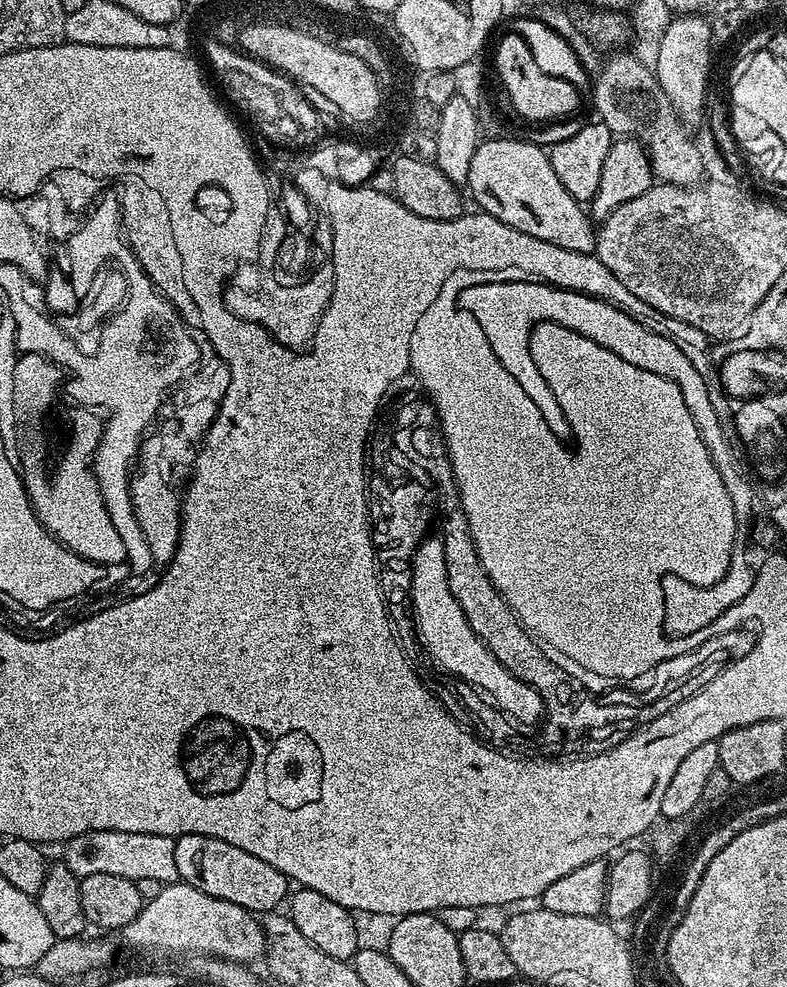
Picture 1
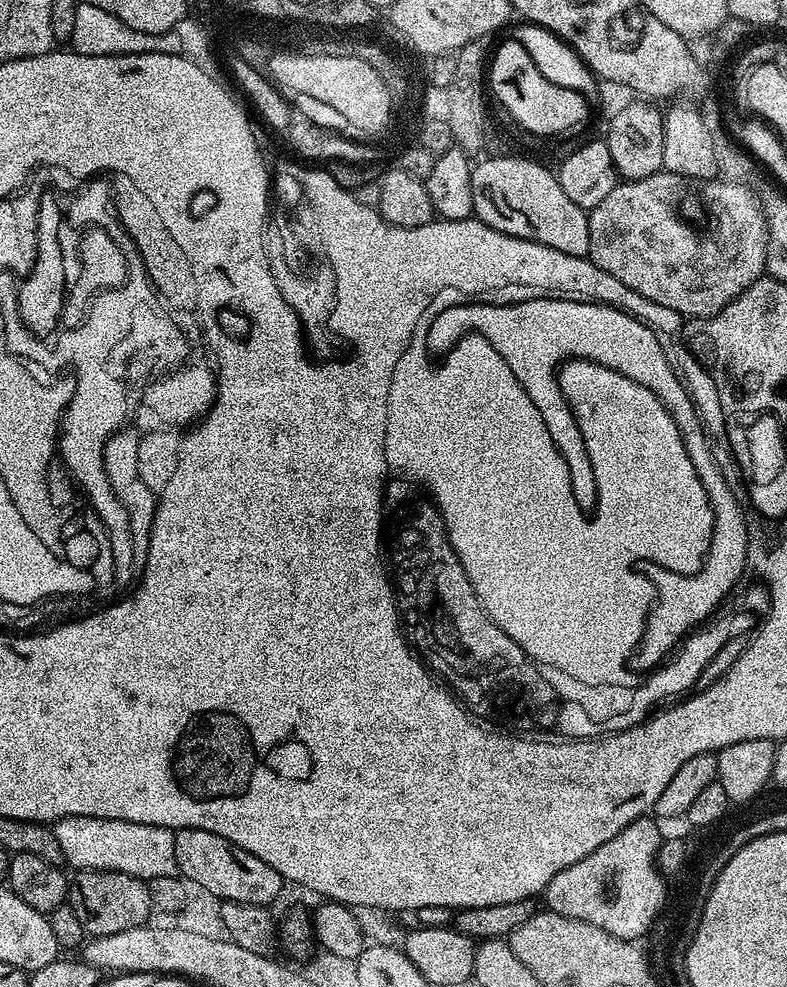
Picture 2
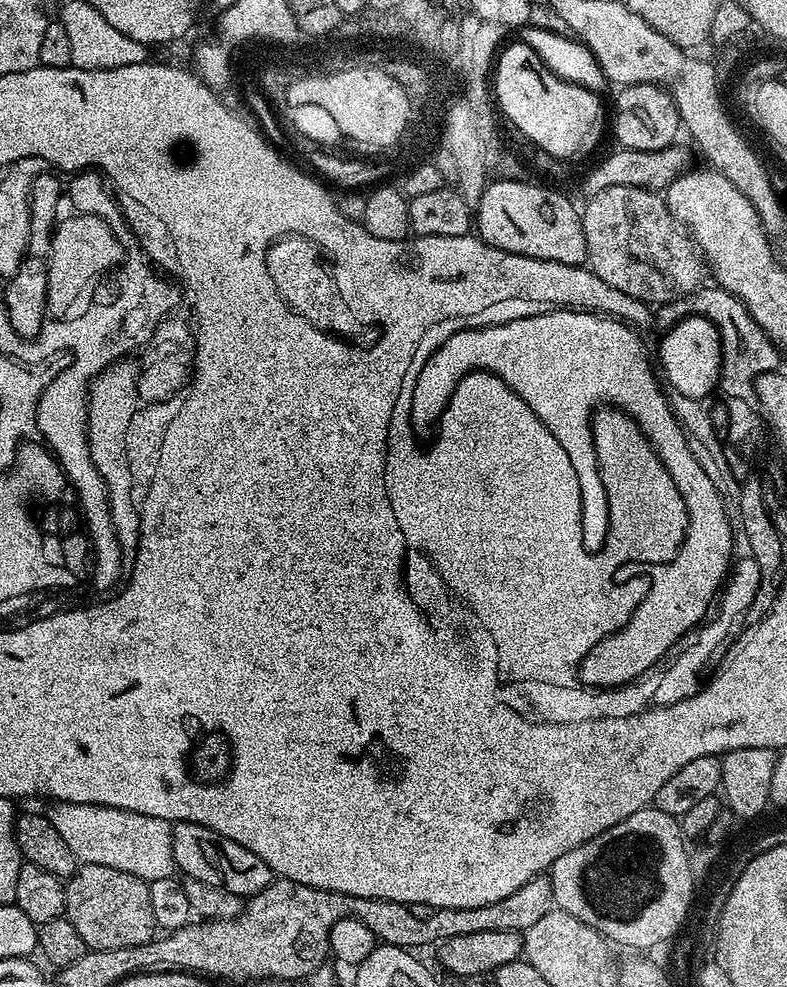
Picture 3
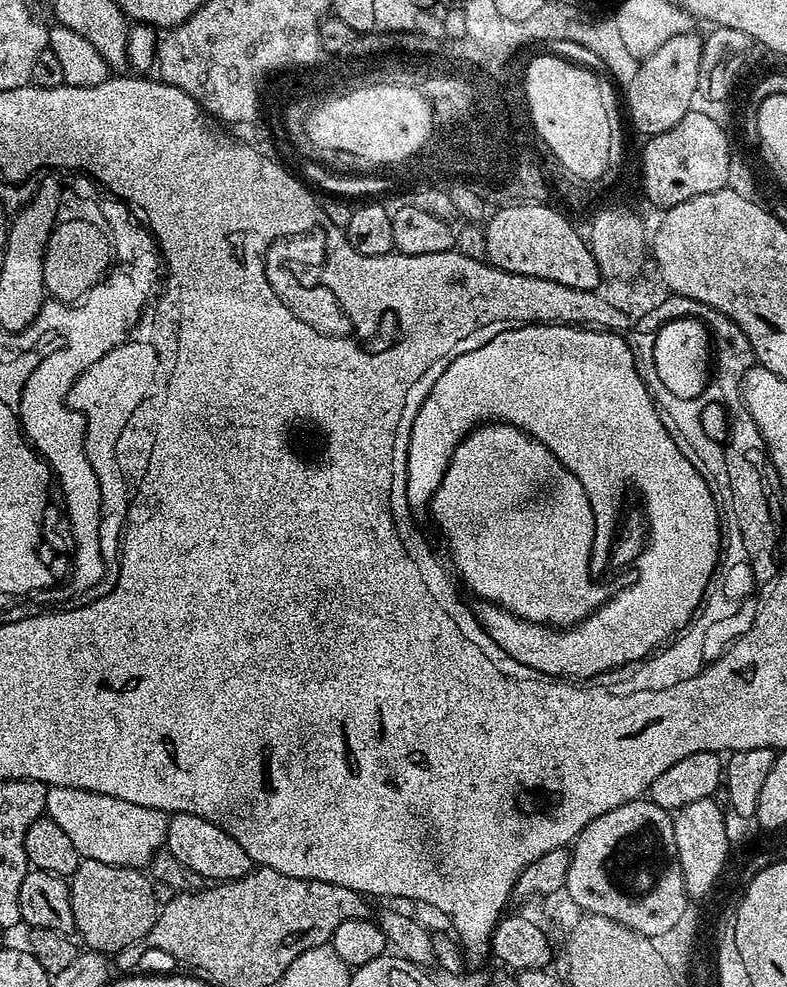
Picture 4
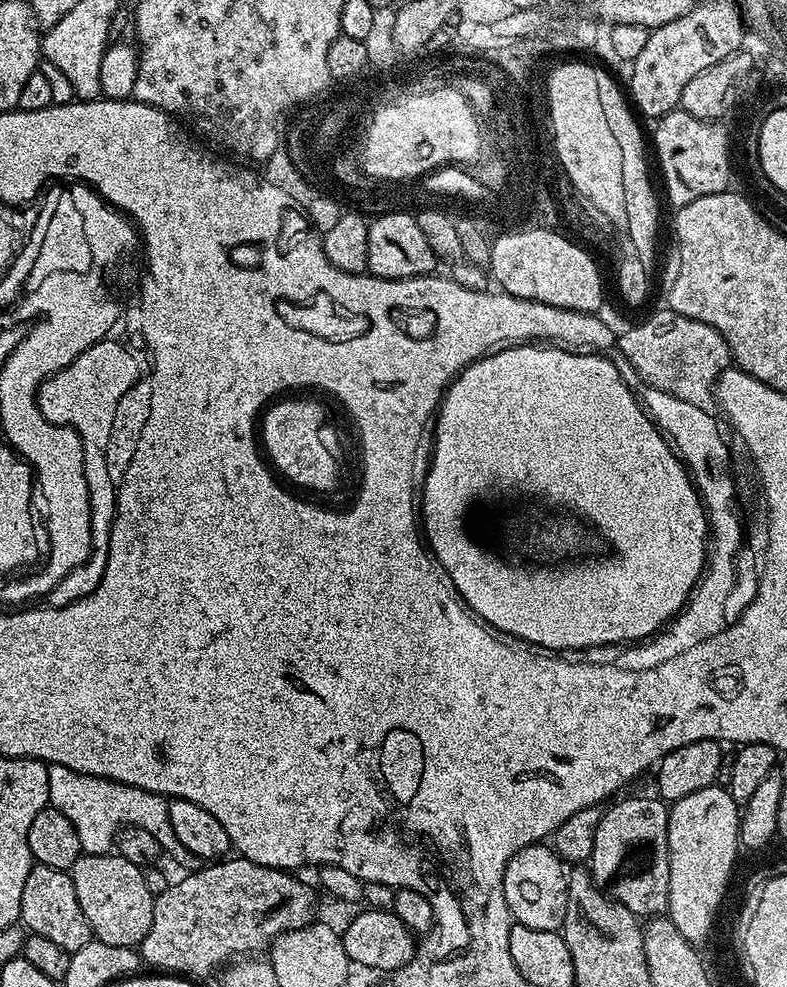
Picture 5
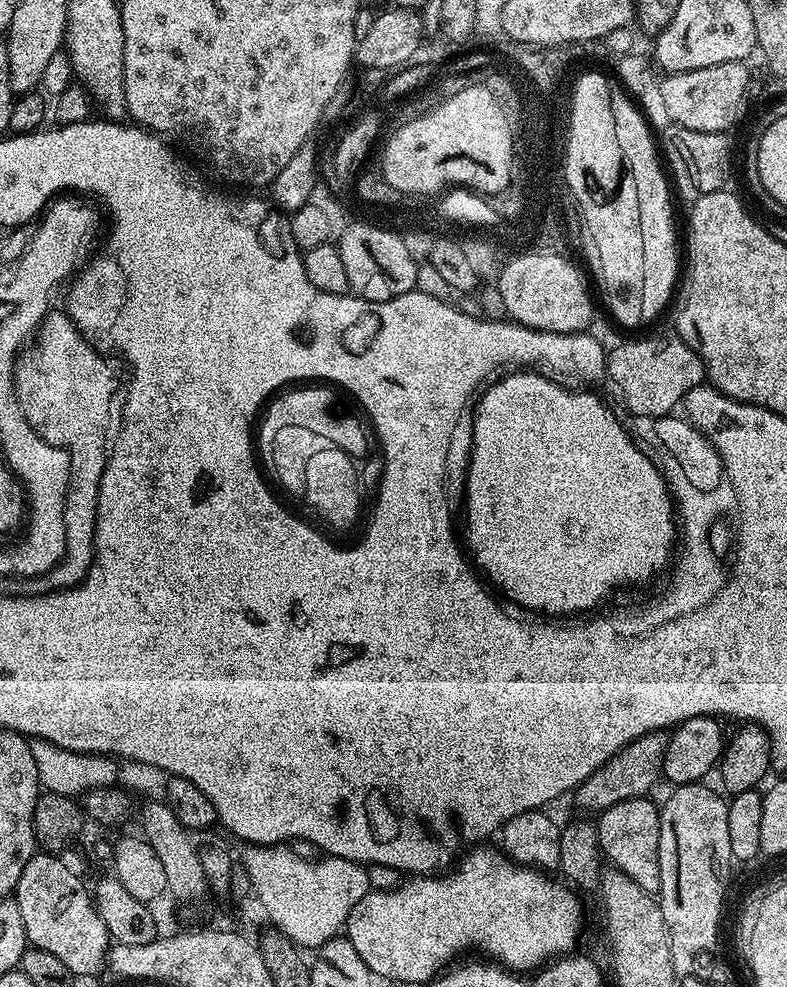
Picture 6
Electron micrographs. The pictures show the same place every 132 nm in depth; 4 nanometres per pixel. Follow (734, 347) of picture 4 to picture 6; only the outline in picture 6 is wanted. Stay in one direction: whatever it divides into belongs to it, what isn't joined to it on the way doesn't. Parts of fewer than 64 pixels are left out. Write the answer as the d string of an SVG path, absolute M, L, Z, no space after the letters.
M678 335L669 336L644 336L641 340L625 339L618 350L607 353L606 376L610 381L616 383L620 396L624 399L626 407L632 411L633 417L637 416L666 416L673 411L676 403L678 405L685 399L688 391L700 384L705 383L706 369L698 354Z

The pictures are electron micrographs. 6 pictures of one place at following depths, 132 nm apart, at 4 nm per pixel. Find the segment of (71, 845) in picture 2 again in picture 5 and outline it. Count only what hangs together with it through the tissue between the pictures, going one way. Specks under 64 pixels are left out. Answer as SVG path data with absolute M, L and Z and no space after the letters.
M49 764L48 773L50 774L48 803L62 814L66 814L66 818L70 818L74 830L78 833L78 842L83 855L106 854L110 851L110 838L115 837L125 826L135 826L142 830L150 830L150 834L158 838L161 849L167 855L169 852L176 860L189 859L188 851L182 846L182 842L174 838L174 826L170 826L170 810L165 797L142 790L133 784L82 774L78 770L70 770L57 764Z

